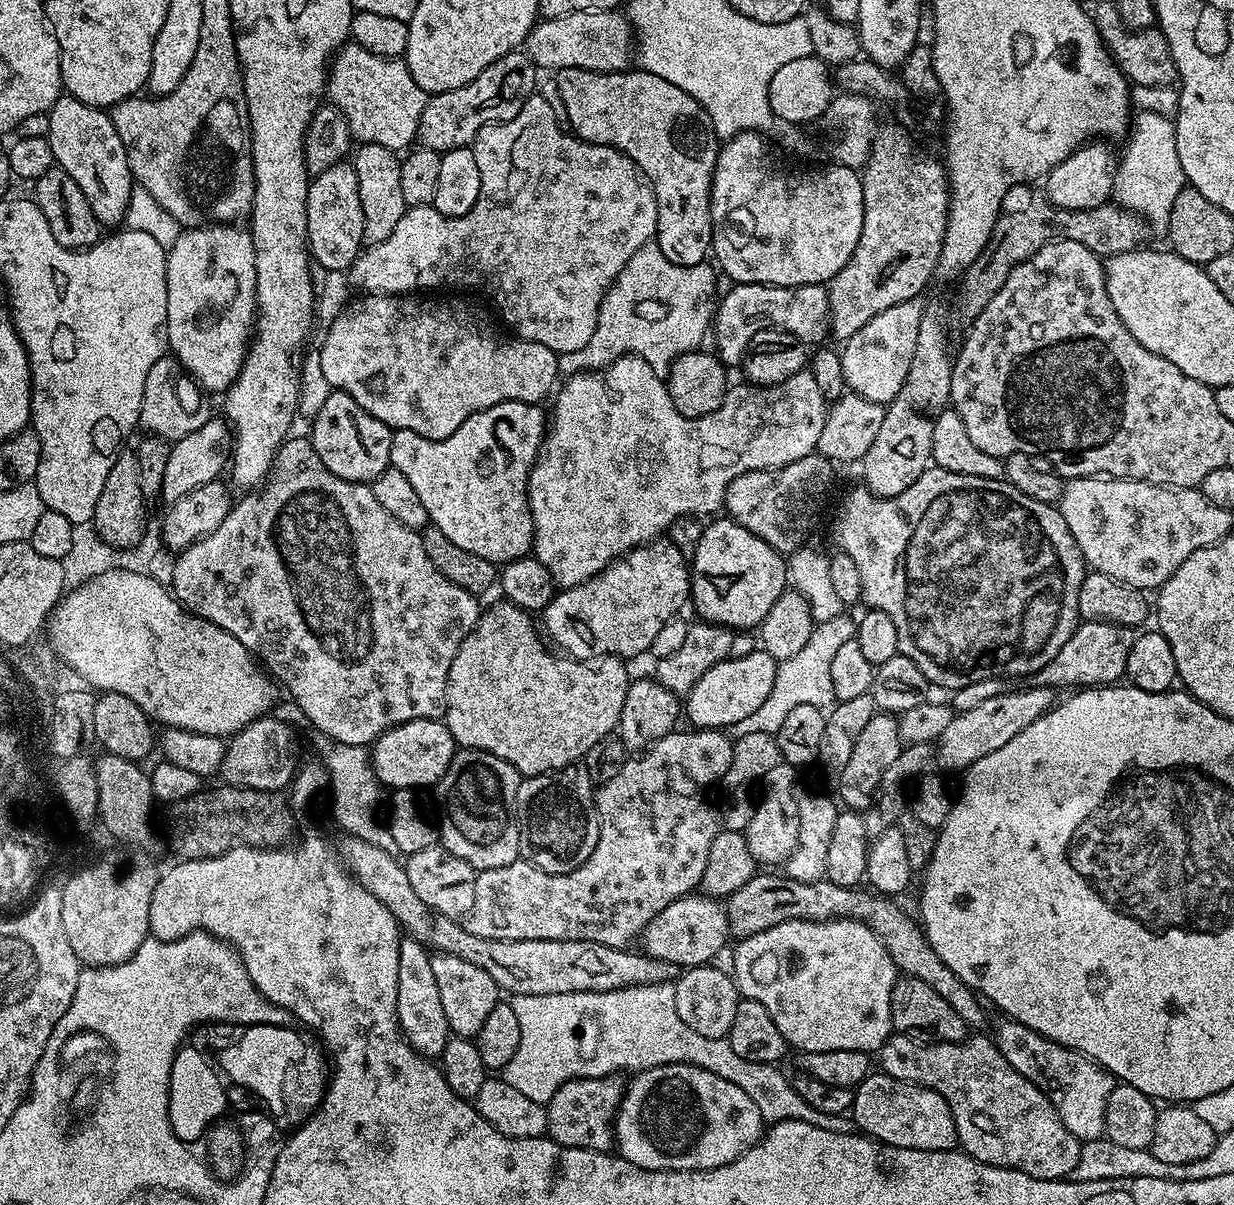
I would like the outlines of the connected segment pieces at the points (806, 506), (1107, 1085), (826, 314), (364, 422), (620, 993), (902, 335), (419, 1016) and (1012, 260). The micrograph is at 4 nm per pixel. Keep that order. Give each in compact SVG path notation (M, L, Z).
M813 454L786 466L750 470L730 482L724 495L723 511L738 526L746 526L750 534L762 538L775 552L794 552L809 543L808 535L820 520L824 499L832 488L832 468L833 461Z
M1004 1018L1001 1021L996 1028L994 1043L1006 1062L1010 1062L1010 1066L1014 1066L1018 1074L1034 1082L1034 1086L1048 1093L1058 1118L1062 1118L1062 1126L1066 1126L1070 1134L1074 1134L1082 1142L1101 1139L1106 1126L1106 1098L1110 1098L1110 1090L1116 1088L1116 1077L1107 1072L1097 1060L1091 1060L1081 1052L1062 1046L1022 1026L1017 1020Z
M733 283L728 293L723 293L719 299L714 317L714 336L716 332L715 355L725 366L739 365L748 351L748 343L754 334L765 330L783 330L794 334L806 346L820 346L825 343L824 335L829 335L832 323L830 322L830 298L828 289L822 284L800 284L797 288L783 288L773 284L738 284Z
M334 390L330 398L318 410L318 414L310 421L310 439L318 458L326 462L326 470L338 474L338 478L371 482L382 474L382 470L390 467L390 442L393 429L387 428L381 420L374 418L350 394Z
M665 982L609 992L512 996L510 1003L518 1017L518 1026L522 1026L522 1042L518 1042L514 1058L506 1062L502 1079L514 1086L514 1090L526 1094L526 1098L547 1105L550 1097L571 1080L620 1074L623 1068L635 1074L654 1066L693 1064L746 1090L750 1102L758 1106L765 1125L801 1120L822 1126L822 1130L853 1131L854 1125L847 1115L822 1114L808 1105L798 1090L794 1090L792 1080L784 1077L780 1066L750 1062L734 1051L728 1039L706 1038L706 1034L690 1030L690 1026L678 1018L675 993L675 983Z
M915 296L906 302L898 302L898 306L890 306L890 310L882 310L882 314L870 318L858 334L843 341L840 352L842 374L845 385L851 391L870 402L887 406L902 390L914 359L915 342L924 317L926 304L922 301L920 296Z
M405 935L398 954L398 1006L400 1031L412 1049L422 1056L439 1058L448 1045L450 1033L446 1014L442 1010L442 998L438 995L438 981L434 978L434 966L429 949L415 938Z
M1016 184L1004 195L1004 203L1000 215L996 217L996 225L990 234L987 246L978 254L978 258L959 277L960 297L956 300L956 316L965 322L975 320L978 314L994 298L998 290L1002 290L1002 282L1010 278L1010 270L1026 258L1033 256L1042 246L1052 240L1069 240L1082 242L1091 252L1101 258L1117 256L1123 252L1133 252L1141 247L1144 236L1145 221L1130 210L1121 208L1115 202L1102 206L1094 206L1090 210L1062 210L1048 201L1043 191L1034 189L1028 184Z

